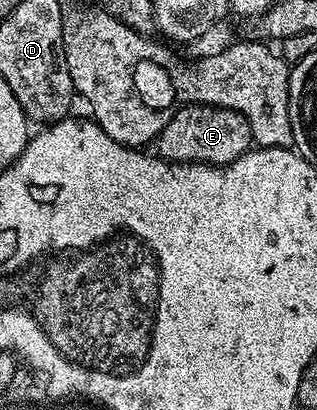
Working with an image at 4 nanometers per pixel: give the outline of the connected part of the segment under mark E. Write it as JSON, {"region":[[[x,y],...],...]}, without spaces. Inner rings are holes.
{"region":[[[195,102],[175,112],[167,128],[155,139],[156,153],[170,162],[207,162],[211,166],[228,166],[241,158],[254,145],[251,124],[238,110],[207,106]]]}

